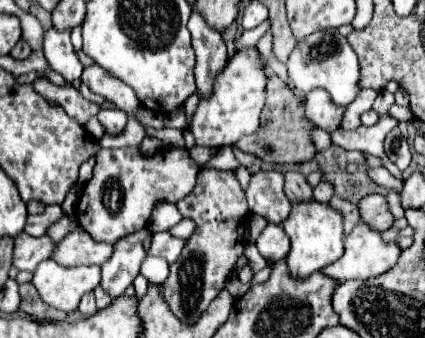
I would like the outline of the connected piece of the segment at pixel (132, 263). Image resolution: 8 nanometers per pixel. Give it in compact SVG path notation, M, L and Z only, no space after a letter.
M148 229L136 231L118 243L114 243L114 253L108 259L108 263L102 265L102 289L114 299L126 291L128 285L132 285L134 277L140 271L140 263L146 257L142 249L142 241L150 237Z

